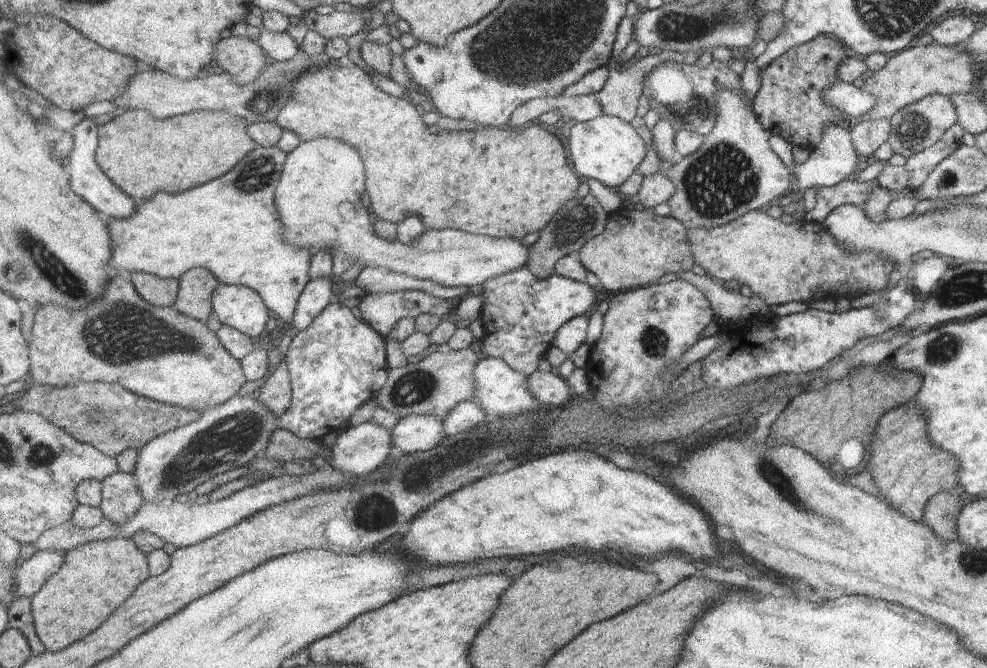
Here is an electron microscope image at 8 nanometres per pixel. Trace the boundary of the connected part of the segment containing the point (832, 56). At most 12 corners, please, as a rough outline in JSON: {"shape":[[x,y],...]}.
{"shape":[[817,35],[760,69],[751,110],[811,150],[846,118],[821,98],[846,57]]}

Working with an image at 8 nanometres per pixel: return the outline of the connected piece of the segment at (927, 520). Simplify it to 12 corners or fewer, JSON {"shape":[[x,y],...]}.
{"shape":[[937,492],[925,503],[921,523],[937,540],[958,541],[958,494]]}

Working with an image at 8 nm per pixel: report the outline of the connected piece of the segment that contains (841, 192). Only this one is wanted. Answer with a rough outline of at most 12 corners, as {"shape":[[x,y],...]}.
{"shape":[[852,177],[814,187],[815,205],[803,220],[819,224],[836,206],[860,207],[875,179]]}

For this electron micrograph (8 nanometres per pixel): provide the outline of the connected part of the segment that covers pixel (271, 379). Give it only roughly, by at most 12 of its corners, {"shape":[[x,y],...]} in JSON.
{"shape":[[282,362],[264,382],[259,400],[283,418],[292,407],[291,373]]}

